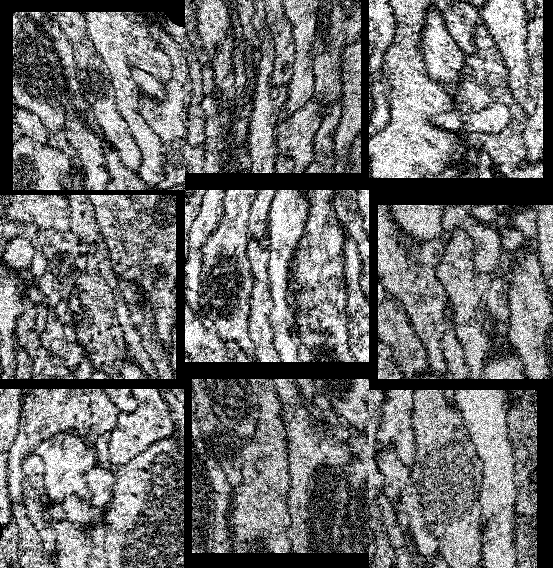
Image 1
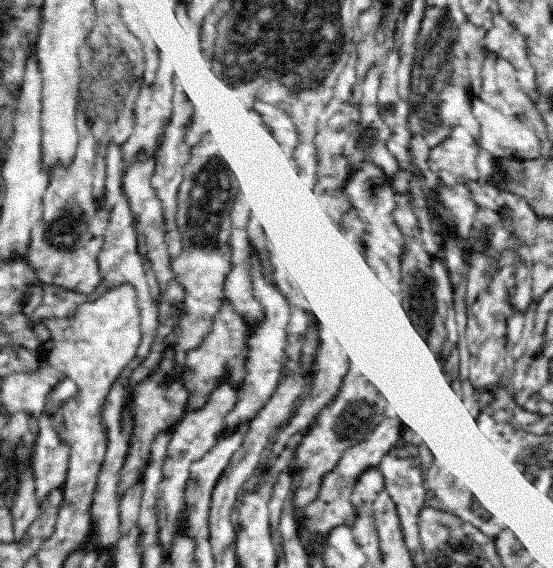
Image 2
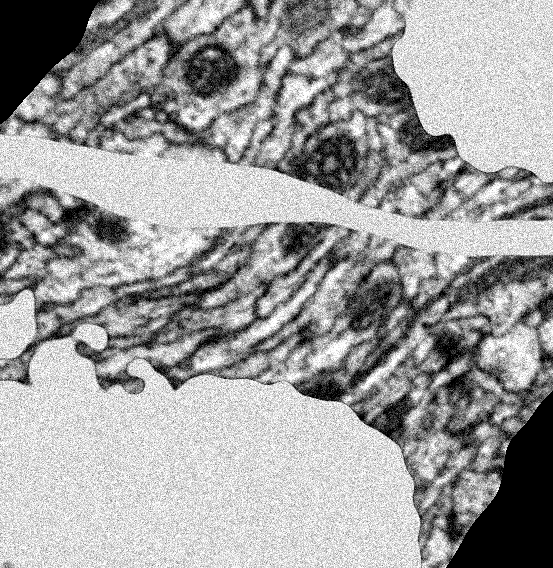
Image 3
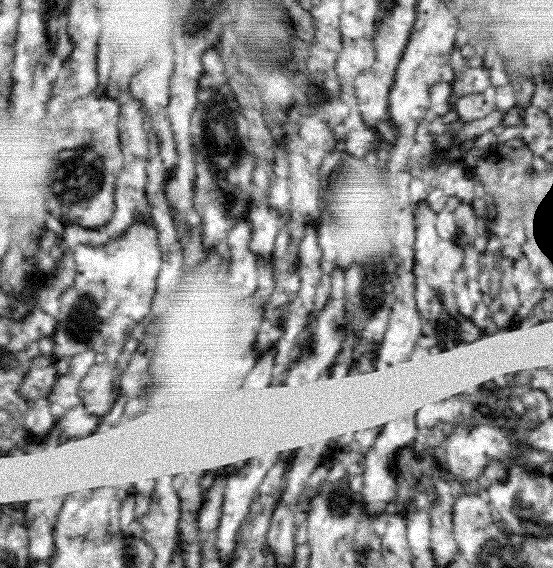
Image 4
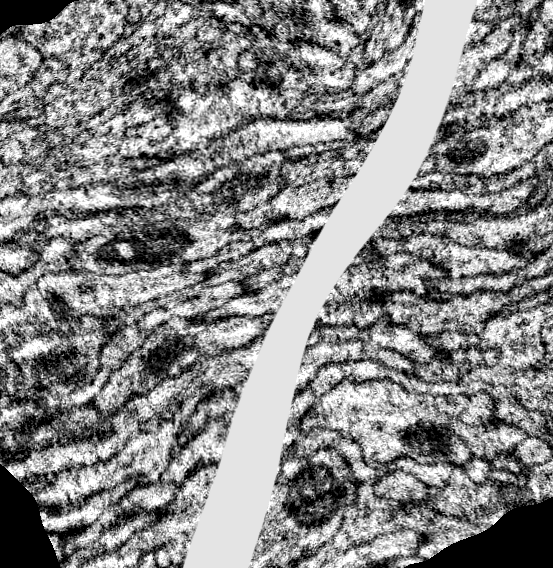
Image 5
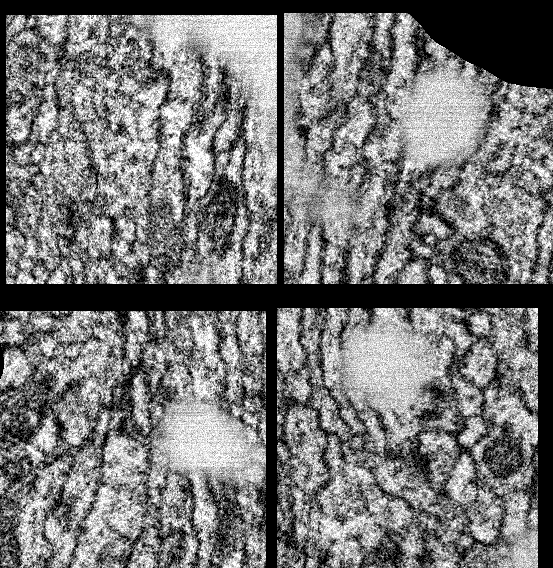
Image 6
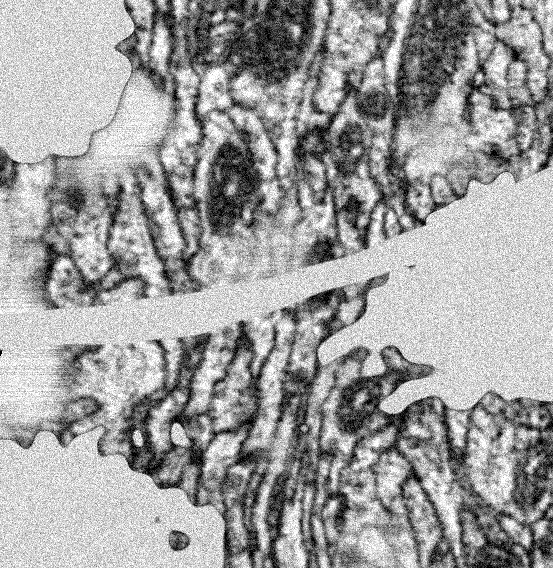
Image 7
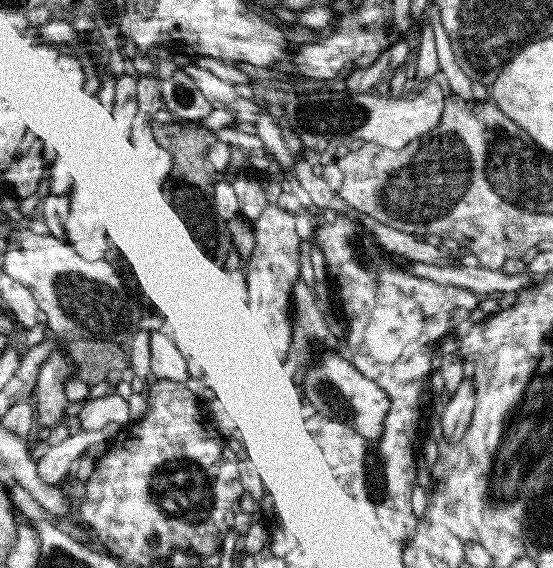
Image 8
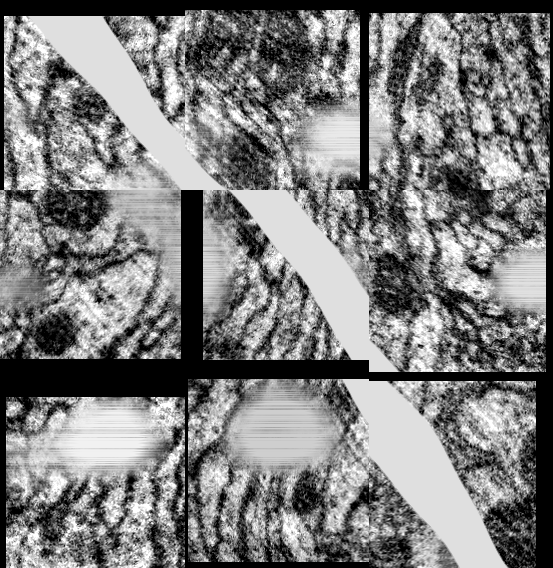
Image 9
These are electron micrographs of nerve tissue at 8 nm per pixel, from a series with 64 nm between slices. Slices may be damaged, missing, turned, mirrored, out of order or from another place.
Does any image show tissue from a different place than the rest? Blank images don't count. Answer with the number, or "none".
8

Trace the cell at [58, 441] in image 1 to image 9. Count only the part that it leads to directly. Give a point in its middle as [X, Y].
[500, 174]

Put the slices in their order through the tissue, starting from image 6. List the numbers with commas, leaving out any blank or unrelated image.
6, 5, 4, 9, 3, 2, 7, 1

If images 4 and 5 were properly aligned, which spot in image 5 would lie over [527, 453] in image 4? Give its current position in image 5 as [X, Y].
[308, 11]

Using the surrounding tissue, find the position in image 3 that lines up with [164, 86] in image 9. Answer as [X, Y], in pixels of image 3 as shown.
[317, 50]

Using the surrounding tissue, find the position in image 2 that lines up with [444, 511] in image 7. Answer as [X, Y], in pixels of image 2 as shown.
[408, 513]

